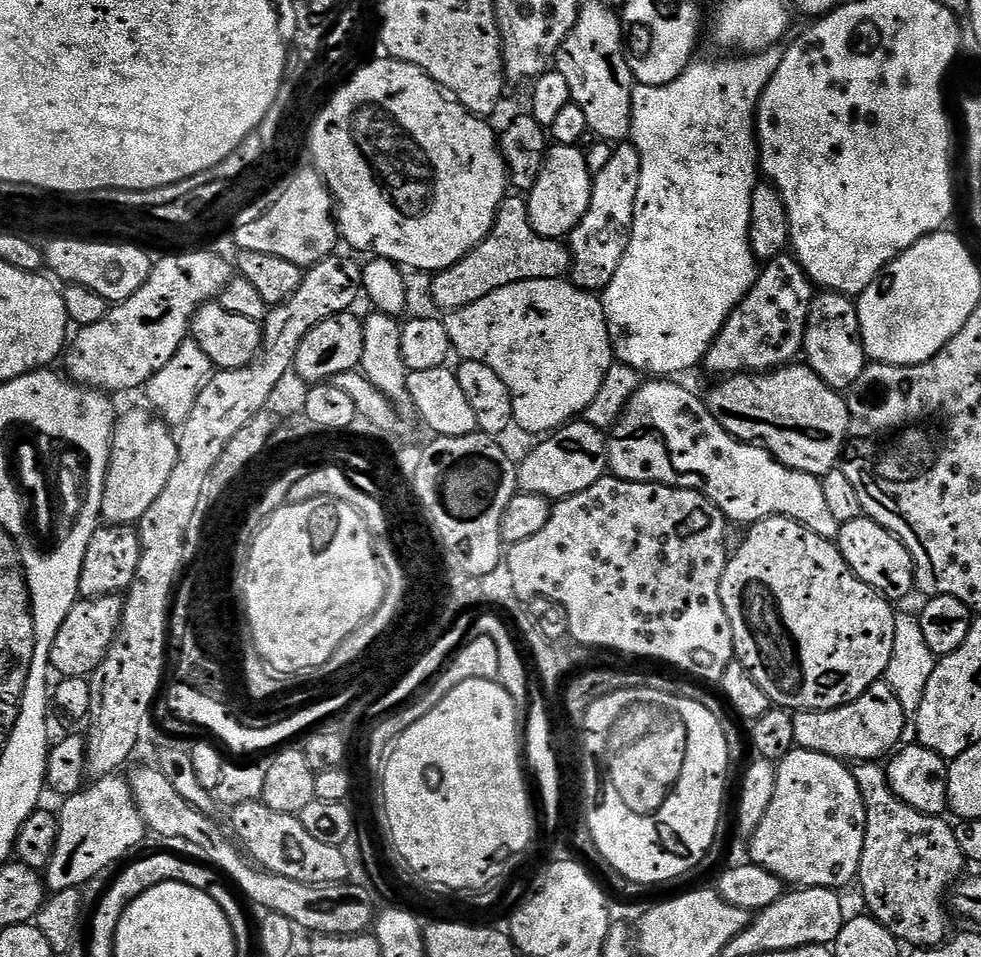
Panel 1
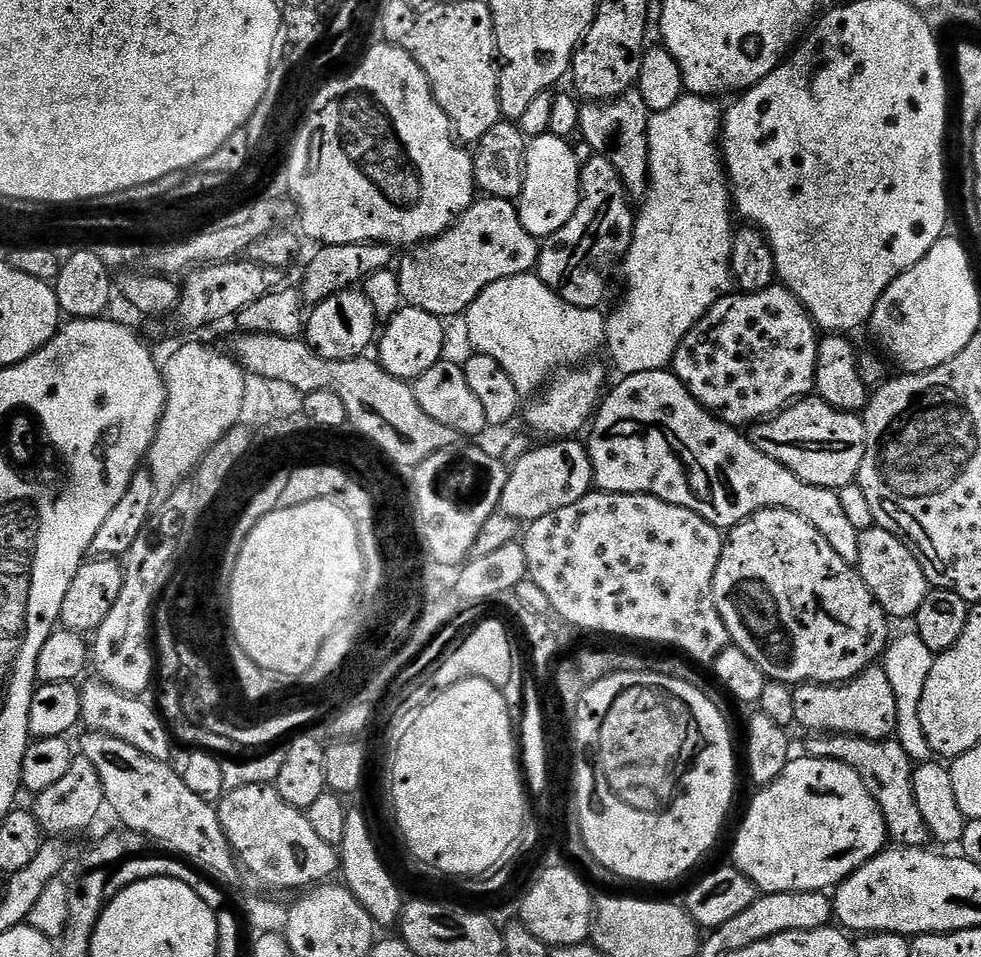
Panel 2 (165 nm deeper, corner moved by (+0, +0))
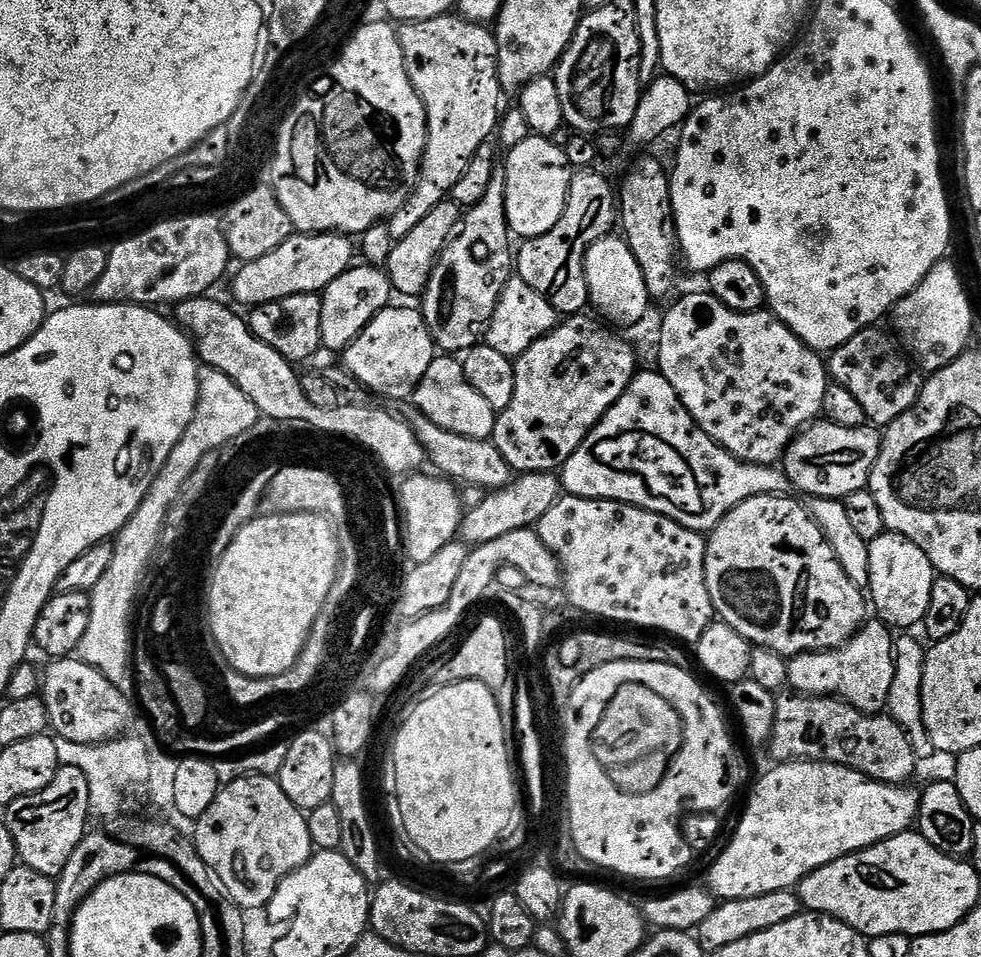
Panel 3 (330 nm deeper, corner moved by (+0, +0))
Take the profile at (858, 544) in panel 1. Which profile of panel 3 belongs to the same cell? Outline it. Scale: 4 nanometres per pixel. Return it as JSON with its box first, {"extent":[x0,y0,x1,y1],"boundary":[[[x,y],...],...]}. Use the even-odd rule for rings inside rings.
{"extent":[867,530,938,630],"boundary":[[[885,530],[878,538],[869,543],[870,550],[870,582],[867,589],[870,591],[870,604],[875,615],[893,630],[912,630],[912,627],[923,625],[926,614],[930,610],[930,590],[934,590],[934,582],[938,575],[936,567],[926,558],[926,554],[910,538],[897,532]]]}

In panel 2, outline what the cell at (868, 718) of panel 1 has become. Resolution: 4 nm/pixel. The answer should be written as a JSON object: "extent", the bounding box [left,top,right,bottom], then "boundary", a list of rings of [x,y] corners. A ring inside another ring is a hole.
{"extent":[792,666,898,740],"boundary":[[[883,666],[868,668],[842,684],[798,684],[793,687],[792,693],[796,724],[804,727],[808,734],[886,740],[895,733],[898,702],[894,702],[894,689]]]}

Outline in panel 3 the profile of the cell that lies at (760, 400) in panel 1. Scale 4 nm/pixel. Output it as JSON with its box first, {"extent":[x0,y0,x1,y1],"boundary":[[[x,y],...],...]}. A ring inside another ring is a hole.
{"extent":[782,418,882,500],"boundary":[[[824,418],[809,424],[792,441],[782,461],[782,468],[791,487],[804,492],[805,497],[843,500],[845,496],[865,491],[869,487],[881,447],[882,436],[875,427],[847,428],[832,424]]]}

